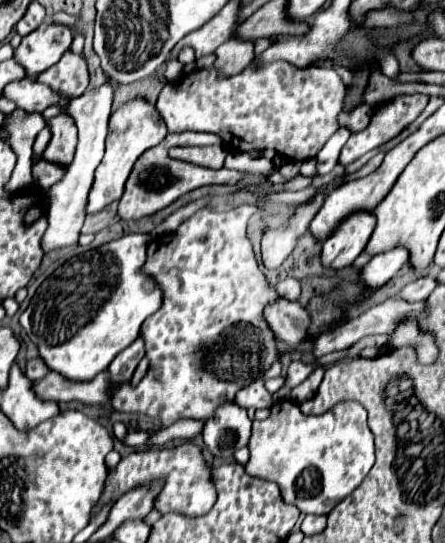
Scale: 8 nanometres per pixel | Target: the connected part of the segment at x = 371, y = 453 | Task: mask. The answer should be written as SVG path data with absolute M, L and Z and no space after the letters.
M283 400L273 408L281 408L265 420L253 420L253 434L249 438L249 462L245 464L245 472L257 478L265 478L275 482L281 490L281 496L287 504L297 506L303 514L331 514L331 510L349 496L365 478L375 462L375 446L373 434L367 426L367 410L353 400L339 402L333 410L319 416L305 416L299 410L297 402Z

